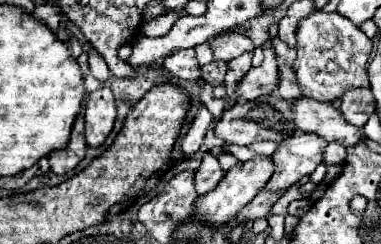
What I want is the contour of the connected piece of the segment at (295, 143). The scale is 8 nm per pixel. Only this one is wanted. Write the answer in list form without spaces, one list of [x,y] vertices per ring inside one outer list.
[[[292,134],[274,152],[276,172],[268,180],[266,188],[270,192],[284,192],[298,184],[300,178],[310,176],[314,168],[322,162],[322,152],[326,142],[316,134]]]

